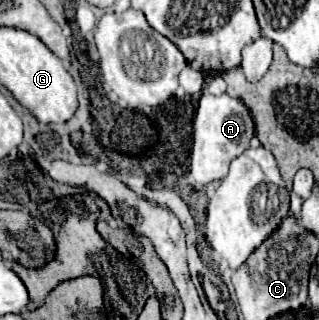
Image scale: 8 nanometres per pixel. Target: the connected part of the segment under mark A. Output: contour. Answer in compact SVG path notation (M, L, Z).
M204 92L200 96L198 108L192 120L192 154L194 156L184 178L200 186L224 178L228 174L230 162L250 148L252 136L254 136L254 122L252 122L250 110L238 98L232 98L228 94L212 96Z

